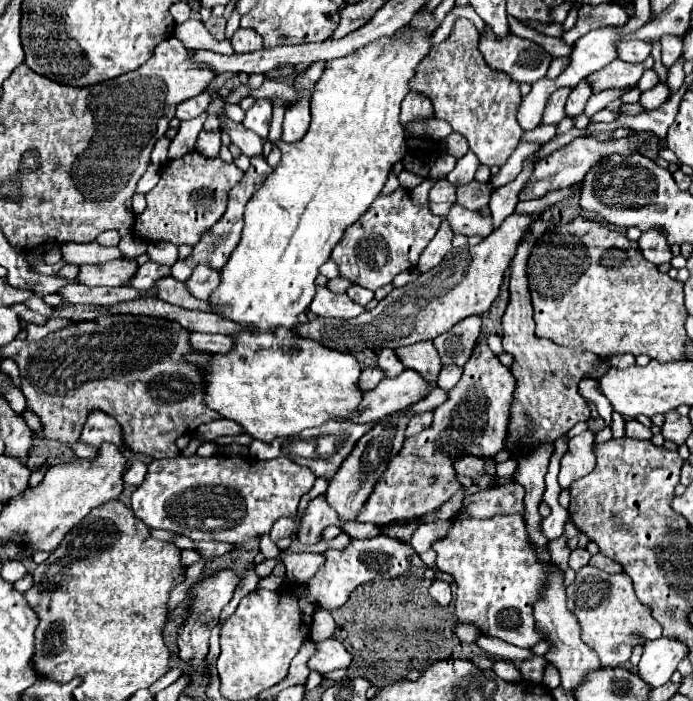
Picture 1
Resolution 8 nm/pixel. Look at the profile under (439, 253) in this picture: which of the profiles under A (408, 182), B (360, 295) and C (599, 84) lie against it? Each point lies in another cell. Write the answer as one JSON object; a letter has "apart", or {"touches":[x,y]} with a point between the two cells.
{"A":"apart","B":"apart","C":"apart"}

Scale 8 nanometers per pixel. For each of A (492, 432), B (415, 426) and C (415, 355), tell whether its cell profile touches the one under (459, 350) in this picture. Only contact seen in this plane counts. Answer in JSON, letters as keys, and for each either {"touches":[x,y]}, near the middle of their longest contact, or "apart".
{"A":{"touches":[471,351]},"B":"apart","C":{"touches":[437,352]}}

